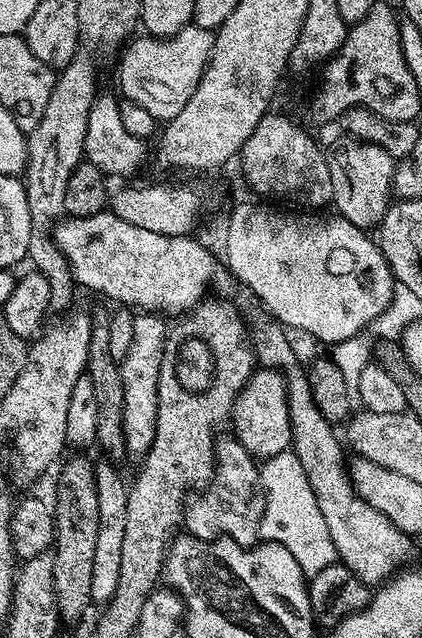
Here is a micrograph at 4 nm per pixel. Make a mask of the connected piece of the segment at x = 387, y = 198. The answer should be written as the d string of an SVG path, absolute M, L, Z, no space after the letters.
M350 139L345 143L347 145L340 146L334 157L329 158L334 196L332 205L338 208L335 209L337 216L348 219L348 223L363 231L370 231L382 224L386 210L392 204L396 159L379 145L367 141Z

